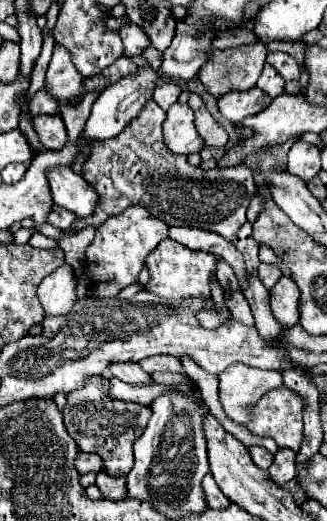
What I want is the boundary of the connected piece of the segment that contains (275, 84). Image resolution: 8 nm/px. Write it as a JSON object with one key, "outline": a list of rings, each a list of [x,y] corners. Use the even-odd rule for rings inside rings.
{"outline":[[[265,64],[263,68],[263,74],[261,78],[257,80],[257,88],[261,88],[265,94],[269,94],[271,98],[277,98],[281,94],[285,94],[285,88],[283,88],[285,80],[279,78],[279,74],[275,74],[275,68],[271,64]]]}

